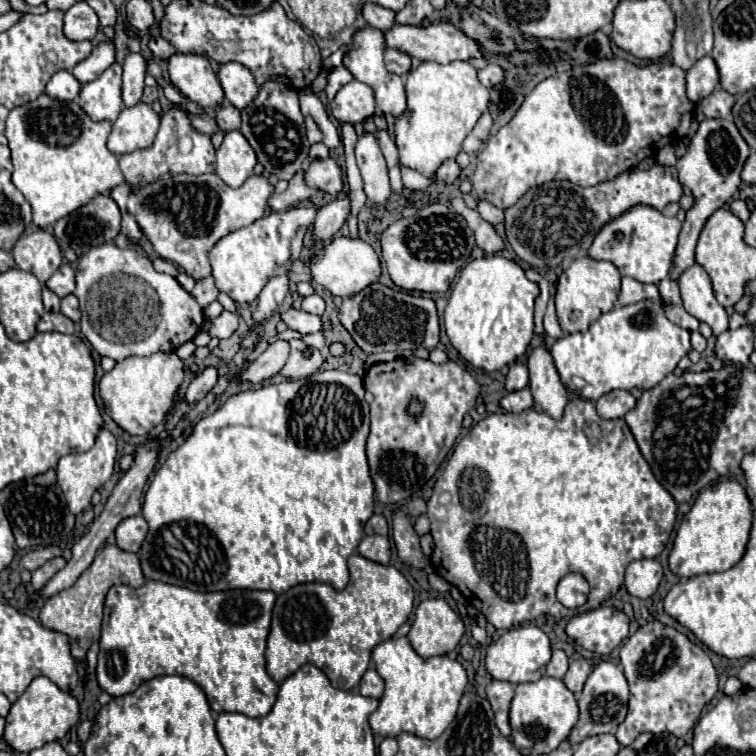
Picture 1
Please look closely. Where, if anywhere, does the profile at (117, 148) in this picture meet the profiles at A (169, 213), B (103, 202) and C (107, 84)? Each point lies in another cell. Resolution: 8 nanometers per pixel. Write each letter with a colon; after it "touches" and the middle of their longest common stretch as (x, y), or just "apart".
A: apart
B: apart
C: touches (118, 114)

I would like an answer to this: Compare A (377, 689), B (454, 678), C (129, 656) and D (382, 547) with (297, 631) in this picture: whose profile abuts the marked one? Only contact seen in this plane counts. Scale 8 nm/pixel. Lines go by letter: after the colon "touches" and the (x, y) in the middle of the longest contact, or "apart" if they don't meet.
A: touches (363, 674)
B: touches (375, 646)
C: touches (266, 642)
D: touches (371, 560)

